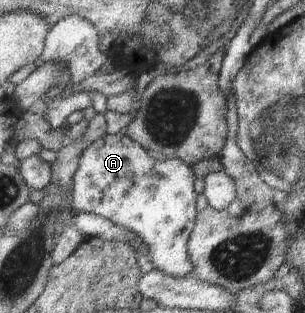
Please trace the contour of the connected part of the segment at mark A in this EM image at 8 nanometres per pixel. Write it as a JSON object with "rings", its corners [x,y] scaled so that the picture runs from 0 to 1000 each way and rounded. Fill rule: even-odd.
{"rings":[[[351,428],[266,498],[230,617],[233,690],[305,681],[443,744],[489,789],[502,856],[580,891],[636,879],[620,770],[643,725],[639,553],[597,511],[511,514],[423,431]]]}

